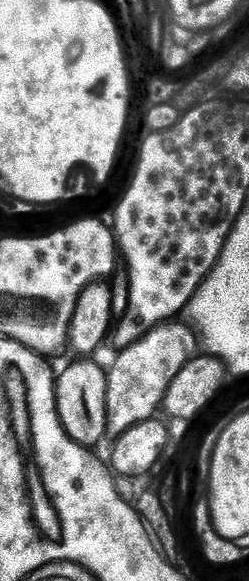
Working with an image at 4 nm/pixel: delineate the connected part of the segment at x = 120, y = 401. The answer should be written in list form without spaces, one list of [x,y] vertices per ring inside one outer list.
[[[166,322],[159,328],[153,328],[139,342],[131,345],[130,348],[120,349],[116,353],[117,361],[108,365],[107,375],[107,426],[105,427],[106,437],[116,438],[122,436],[131,426],[135,426],[144,420],[152,420],[158,415],[159,409],[164,405],[165,395],[179,370],[191,359],[189,352],[189,338],[186,330],[179,322]]]

